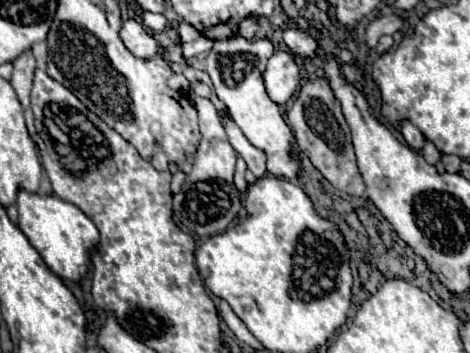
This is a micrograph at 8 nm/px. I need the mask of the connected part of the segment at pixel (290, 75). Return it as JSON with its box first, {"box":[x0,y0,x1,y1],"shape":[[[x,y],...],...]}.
{"box":[264,51,300,105],"shape":[[[288,51],[274,53],[264,71],[264,85],[266,85],[268,97],[274,103],[284,105],[294,95],[298,81],[300,81],[298,65],[296,65],[292,53],[288,53]]]}

